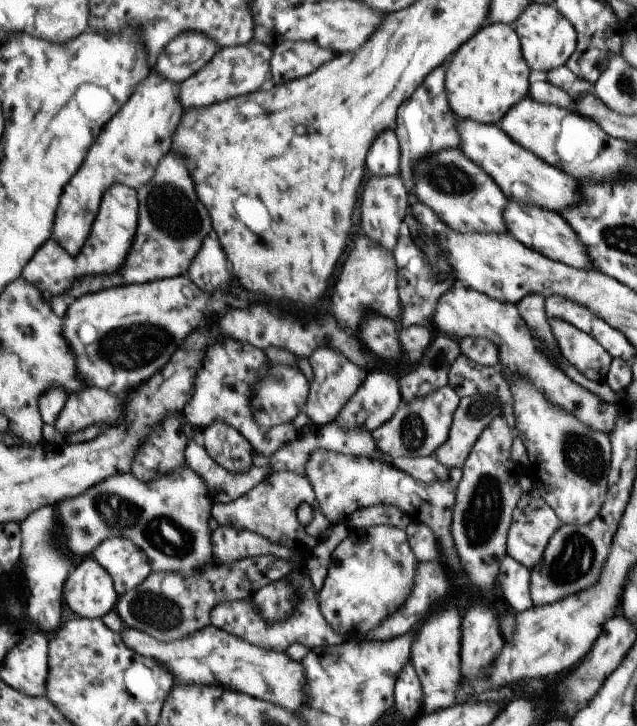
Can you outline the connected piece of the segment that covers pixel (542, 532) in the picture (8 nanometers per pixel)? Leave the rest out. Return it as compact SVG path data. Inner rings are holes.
M522 493L515 509L506 535L506 556L515 563L521 564L527 571L531 571L540 561L547 542L560 528L561 522L557 516L545 505L545 502L535 493Z

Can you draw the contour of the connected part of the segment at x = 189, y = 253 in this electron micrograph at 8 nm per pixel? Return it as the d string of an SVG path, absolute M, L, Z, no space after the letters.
M175 149L161 158L149 182L136 189L137 227L125 263L113 275L84 277L66 292L66 299L127 284L144 284L160 279L186 275L191 260L202 241L212 233L210 219L201 201L195 196L186 160Z

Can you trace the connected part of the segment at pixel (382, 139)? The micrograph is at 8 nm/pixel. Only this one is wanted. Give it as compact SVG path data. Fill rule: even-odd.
M381 132L369 146L365 166L373 177L400 176L400 151L394 132Z

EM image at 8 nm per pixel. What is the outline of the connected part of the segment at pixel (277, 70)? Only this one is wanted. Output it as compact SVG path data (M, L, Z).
M283 41L271 50L269 60L270 79L273 85L281 85L309 75L323 62L331 59L326 49L306 41Z

